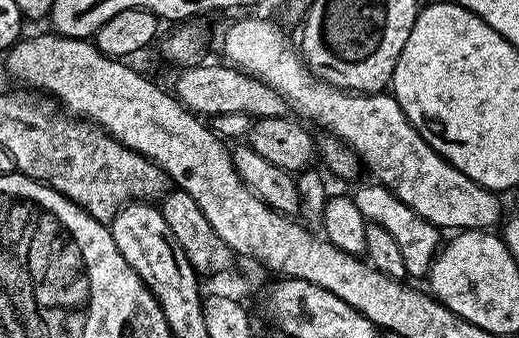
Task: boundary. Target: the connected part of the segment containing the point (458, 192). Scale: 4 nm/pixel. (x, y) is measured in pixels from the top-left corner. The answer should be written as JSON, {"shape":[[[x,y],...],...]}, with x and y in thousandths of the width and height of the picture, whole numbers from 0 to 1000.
{"shape":[[[459,56],[439,71],[428,104],[428,163],[441,195],[524,251],[565,325],[568,317],[584,340],[574,337],[584,355],[615,364],[634,396],[674,426],[696,491],[703,503],[707,494],[726,538],[832,669],[934,683],[969,657],[967,601],[960,592],[965,586],[848,464],[848,453],[802,393],[786,346],[778,346],[757,278],[701,281],[620,246],[590,201],[568,130],[566,139],[559,130],[557,109],[532,71],[513,56]]]}

